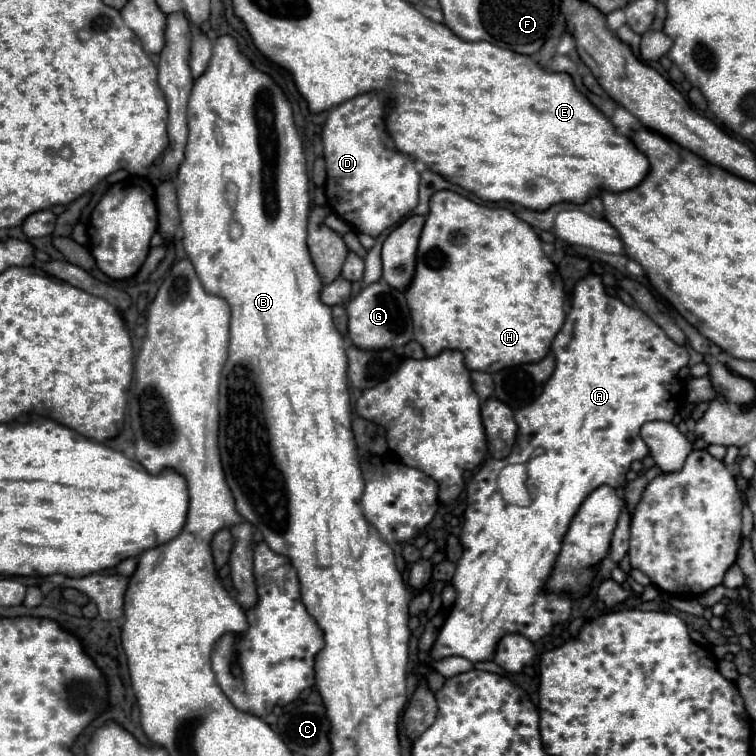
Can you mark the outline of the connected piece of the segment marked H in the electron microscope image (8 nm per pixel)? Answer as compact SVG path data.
M437 191L431 197L431 211L427 215L421 241L419 241L419 251L417 251L417 271L413 277L413 283L405 291L407 303L411 305L411 317L413 317L413 327L415 327L415 339L423 345L425 353L429 357L437 357L445 349L457 349L465 355L465 365L471 371L485 371L485 373L497 373L501 369L513 367L513 365L523 365L523 363L537 363L541 361L551 347L553 337L561 329L565 321L565 291L563 291L563 279L557 273L557 267L549 261L549 257L543 253L541 239L533 231L533 227L519 217L515 217L509 209L502 207L489 207L473 203L473 201L455 191Z

